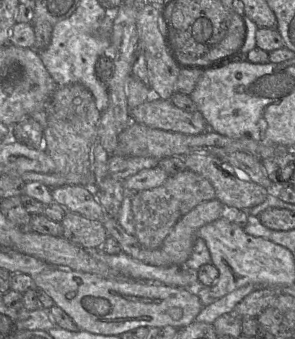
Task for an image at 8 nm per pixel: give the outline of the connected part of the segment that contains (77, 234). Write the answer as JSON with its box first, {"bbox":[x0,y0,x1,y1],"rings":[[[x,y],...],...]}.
{"bbox":[61,212,107,248],"rings":[[[66,212],[61,221],[62,236],[82,248],[101,248],[107,238],[103,224],[75,212]]]}

